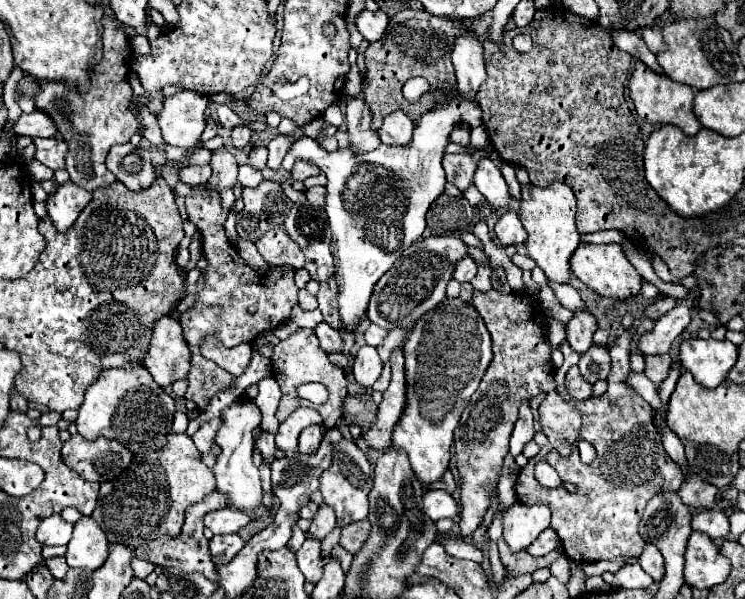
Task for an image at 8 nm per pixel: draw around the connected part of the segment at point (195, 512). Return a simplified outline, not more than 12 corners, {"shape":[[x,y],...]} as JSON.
{"shape":[[219,491],[187,507],[177,539],[155,539],[135,557],[219,581],[203,515],[227,507]]}

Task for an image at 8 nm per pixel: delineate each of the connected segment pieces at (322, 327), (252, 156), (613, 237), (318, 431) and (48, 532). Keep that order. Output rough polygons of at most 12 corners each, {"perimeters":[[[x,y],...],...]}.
{"perimeters":[[[325,321],[315,327],[323,351],[339,353],[341,333]],[[255,145],[249,163],[255,169],[265,169],[267,147]],[[621,231],[581,235],[583,243],[623,243]],[[307,427],[297,439],[297,451],[315,453],[323,439],[321,427]],[[61,515],[39,523],[35,539],[41,545],[65,545],[71,523]]]}

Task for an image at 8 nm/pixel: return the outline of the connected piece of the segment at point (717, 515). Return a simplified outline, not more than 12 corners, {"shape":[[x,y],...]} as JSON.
{"shape":[[705,509],[691,527],[711,539],[725,539],[729,519],[721,509]]}

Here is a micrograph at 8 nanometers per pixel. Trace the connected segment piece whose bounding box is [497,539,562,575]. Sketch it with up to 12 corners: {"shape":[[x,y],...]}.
{"shape":[[503,539],[499,555],[513,575],[549,567],[562,553],[553,550],[543,557],[513,553]]}

